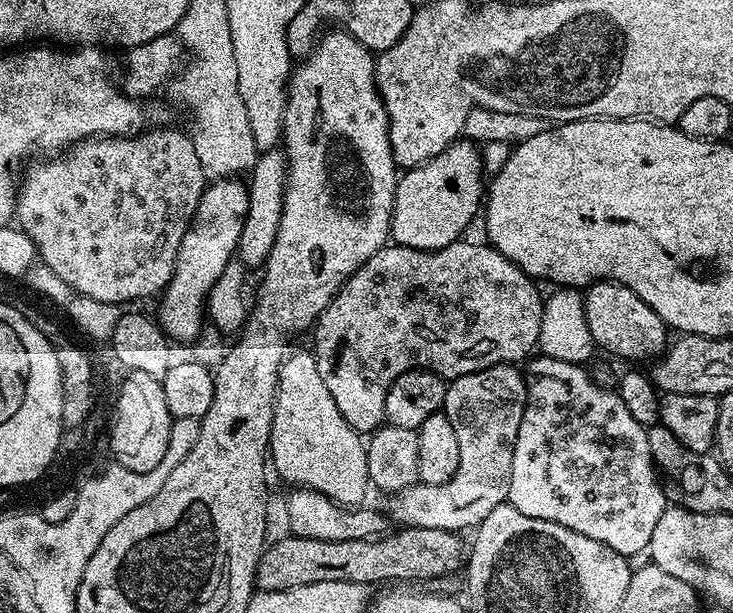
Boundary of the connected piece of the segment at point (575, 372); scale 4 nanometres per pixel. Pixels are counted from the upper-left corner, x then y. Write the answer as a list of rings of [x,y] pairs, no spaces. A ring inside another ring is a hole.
[[[536,354],[527,361],[526,379],[528,405],[514,442],[507,503],[530,518],[558,522],[586,534],[586,538],[594,538],[623,556],[635,558],[640,551],[643,553],[650,538],[654,538],[658,518],[670,506],[652,458],[649,429],[630,415],[615,390],[596,384],[587,367]]]

